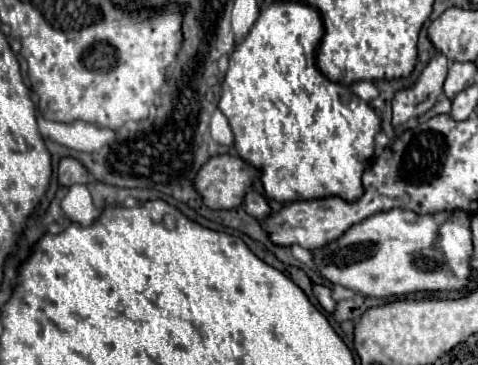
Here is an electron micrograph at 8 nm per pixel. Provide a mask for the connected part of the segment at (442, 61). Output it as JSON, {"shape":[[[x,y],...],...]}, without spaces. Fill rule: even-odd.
{"shape":[[[437,53],[427,67],[421,71],[413,87],[401,89],[393,97],[393,125],[407,123],[411,117],[419,117],[429,111],[439,93],[443,91],[443,81],[449,69],[449,61]]]}

